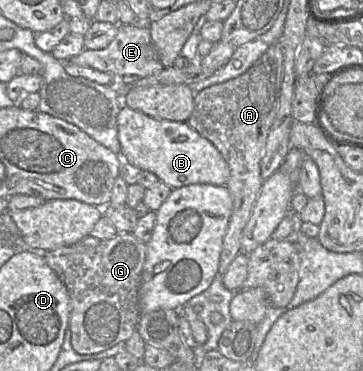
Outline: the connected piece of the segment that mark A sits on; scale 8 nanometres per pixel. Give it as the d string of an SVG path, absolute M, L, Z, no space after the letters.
M277 41L269 45L245 73L204 88L194 95L193 112L187 123L218 149L230 169L226 186L233 199L233 211L222 244L218 269L221 276L242 252L241 235L264 182L260 163L279 106L283 75L284 56Z

